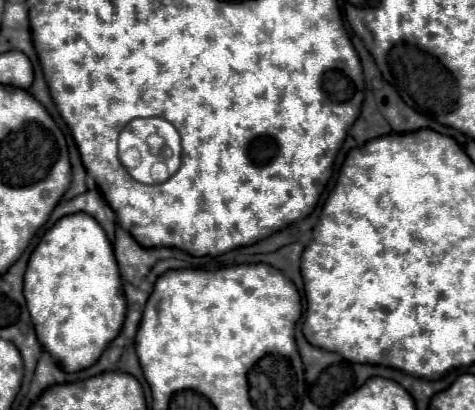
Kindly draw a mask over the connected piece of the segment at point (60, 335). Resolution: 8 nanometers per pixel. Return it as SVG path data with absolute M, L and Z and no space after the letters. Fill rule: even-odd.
M84 212L64 216L42 236L28 260L28 270L24 276L24 296L40 344L54 356L62 370L78 372L90 368L100 358L104 348L118 336L122 328L126 298L122 292L122 280L116 268L112 244L92 216Z

